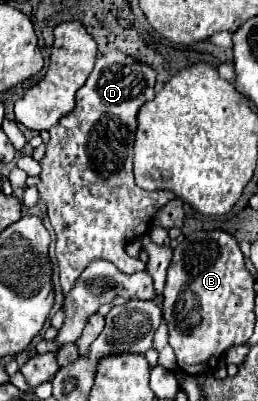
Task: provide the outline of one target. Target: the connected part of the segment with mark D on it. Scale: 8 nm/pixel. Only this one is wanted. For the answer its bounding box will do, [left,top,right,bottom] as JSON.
[37,54,173,292]

